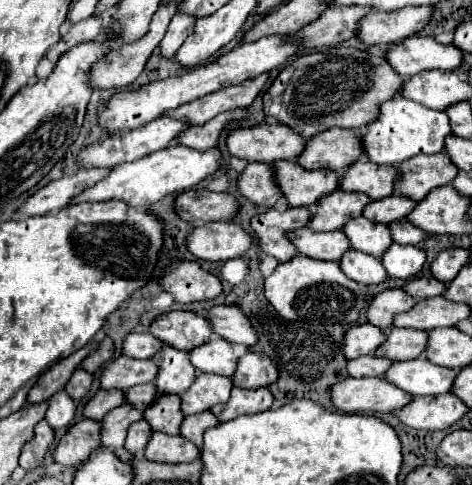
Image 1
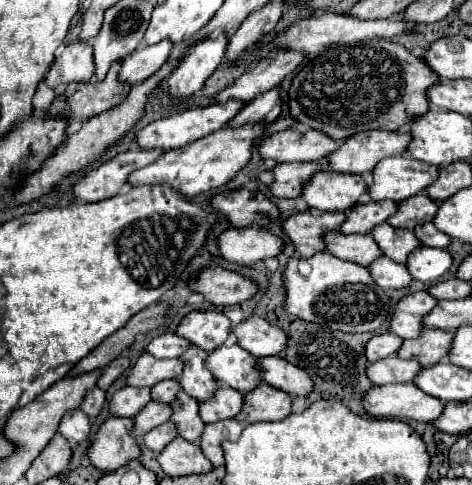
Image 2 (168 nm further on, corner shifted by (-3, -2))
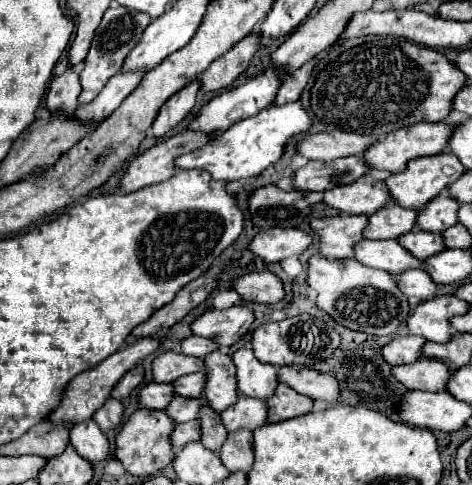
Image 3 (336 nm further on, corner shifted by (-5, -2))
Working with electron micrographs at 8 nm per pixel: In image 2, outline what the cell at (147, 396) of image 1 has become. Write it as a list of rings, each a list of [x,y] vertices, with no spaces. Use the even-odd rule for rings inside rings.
[[[167,379],[167,381],[161,381],[157,383],[155,387],[151,387],[151,397],[153,401],[165,401],[165,403],[171,403],[175,399],[179,391],[179,385],[175,379]]]

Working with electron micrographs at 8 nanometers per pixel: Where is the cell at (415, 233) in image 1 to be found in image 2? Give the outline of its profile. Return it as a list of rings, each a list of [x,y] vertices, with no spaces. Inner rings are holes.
[[[431,223],[415,225],[413,233],[415,233],[415,237],[421,241],[421,245],[427,245],[427,247],[441,247],[441,249],[445,249],[445,247],[451,243],[451,239],[445,237],[445,233],[437,231]]]

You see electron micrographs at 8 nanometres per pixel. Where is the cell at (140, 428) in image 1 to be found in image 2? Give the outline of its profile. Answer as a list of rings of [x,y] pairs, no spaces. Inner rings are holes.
[[[167,421],[167,423],[163,423],[163,425],[155,427],[155,429],[151,429],[151,431],[143,437],[143,445],[149,447],[151,451],[159,453],[159,451],[161,451],[169,441],[173,441],[175,437],[177,437],[177,431],[175,431],[173,423]]]

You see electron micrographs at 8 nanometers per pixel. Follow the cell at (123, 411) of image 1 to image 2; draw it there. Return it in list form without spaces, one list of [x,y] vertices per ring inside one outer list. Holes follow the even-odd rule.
[[[151,401],[147,403],[135,417],[133,417],[133,429],[131,429],[131,435],[141,439],[149,429],[169,421],[171,417],[171,407],[167,403],[157,403],[157,401]]]

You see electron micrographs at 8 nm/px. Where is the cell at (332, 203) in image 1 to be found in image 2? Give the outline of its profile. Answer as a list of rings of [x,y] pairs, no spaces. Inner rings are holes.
[[[365,201],[353,205],[345,213],[345,221],[341,223],[341,233],[369,233],[375,225],[385,223],[389,215],[393,215],[397,203],[393,201]]]

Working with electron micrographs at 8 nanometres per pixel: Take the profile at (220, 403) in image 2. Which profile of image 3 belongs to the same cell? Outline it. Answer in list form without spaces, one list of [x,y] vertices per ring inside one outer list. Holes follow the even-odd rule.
[[[239,395],[239,401],[231,409],[223,411],[221,417],[229,433],[239,431],[239,429],[253,431],[267,423],[267,403],[263,399]]]

